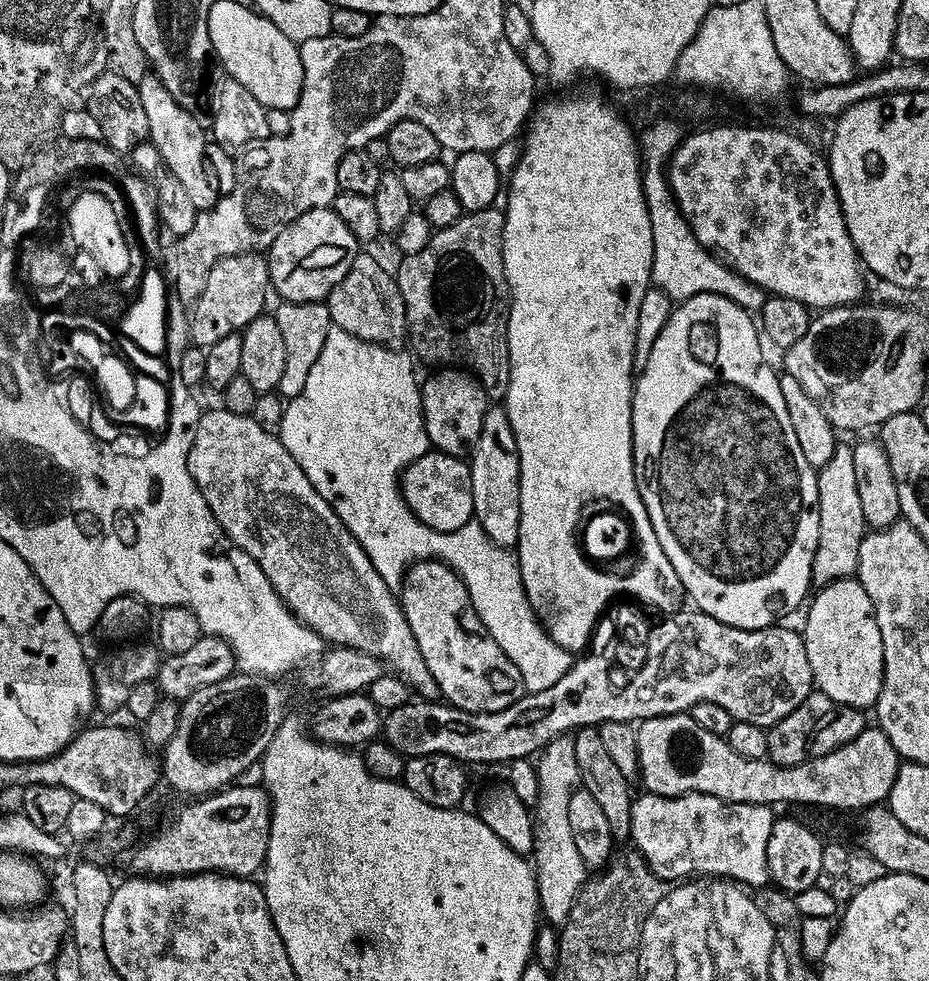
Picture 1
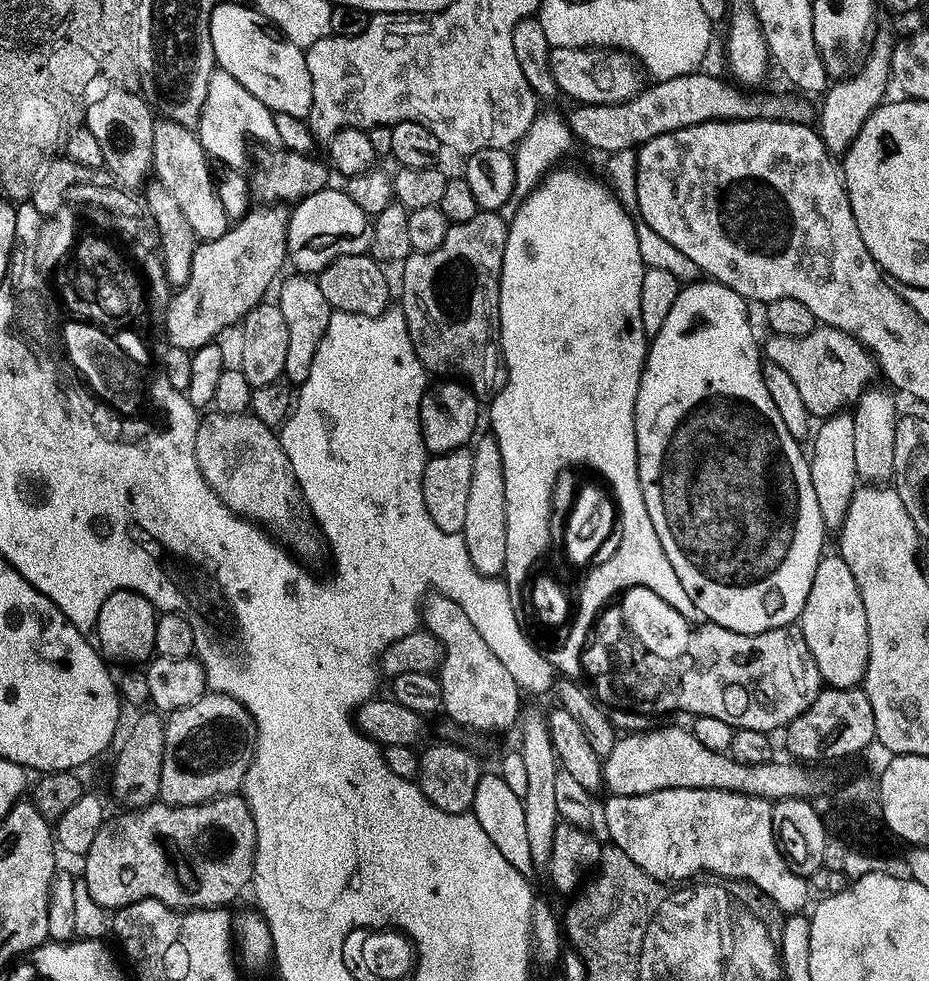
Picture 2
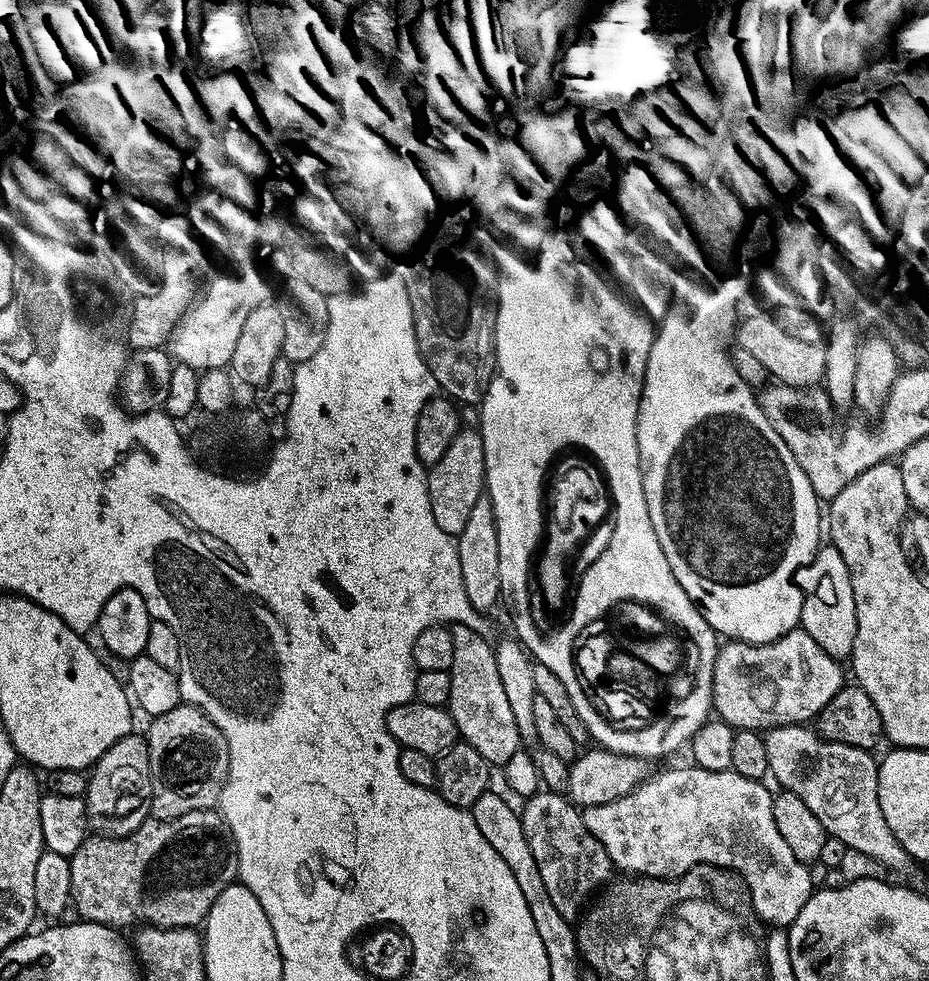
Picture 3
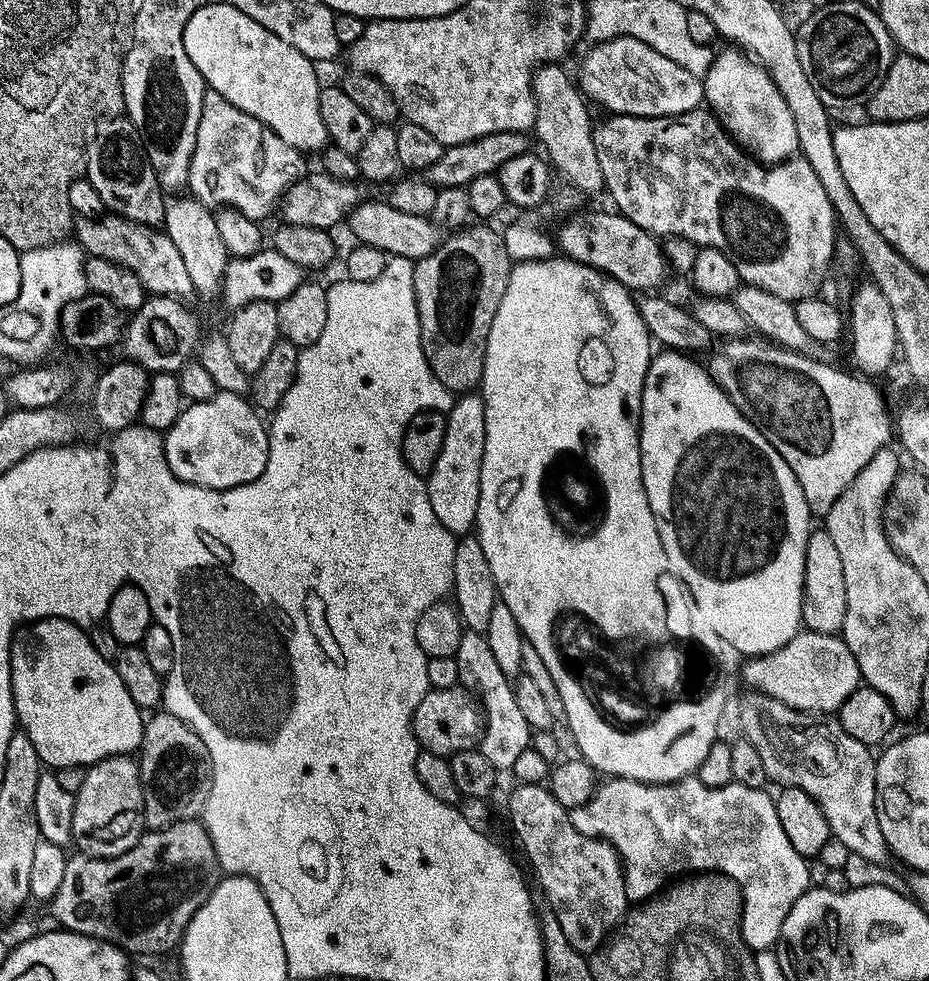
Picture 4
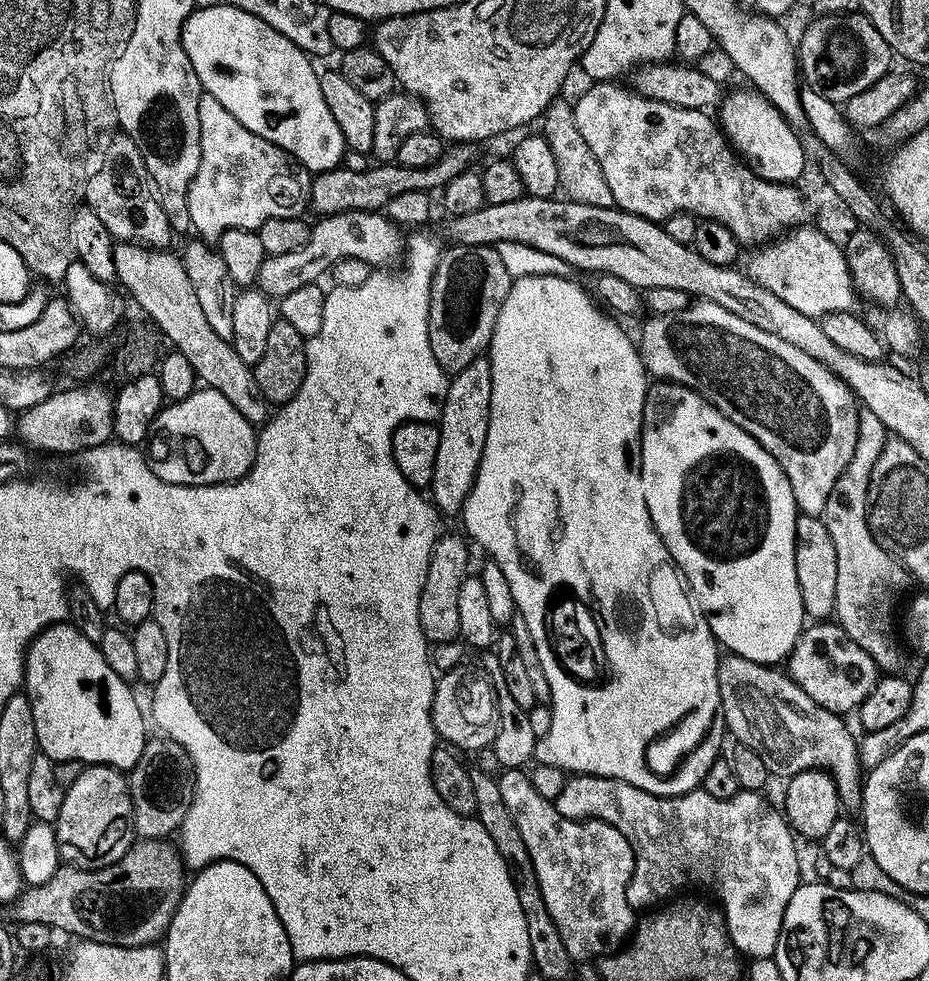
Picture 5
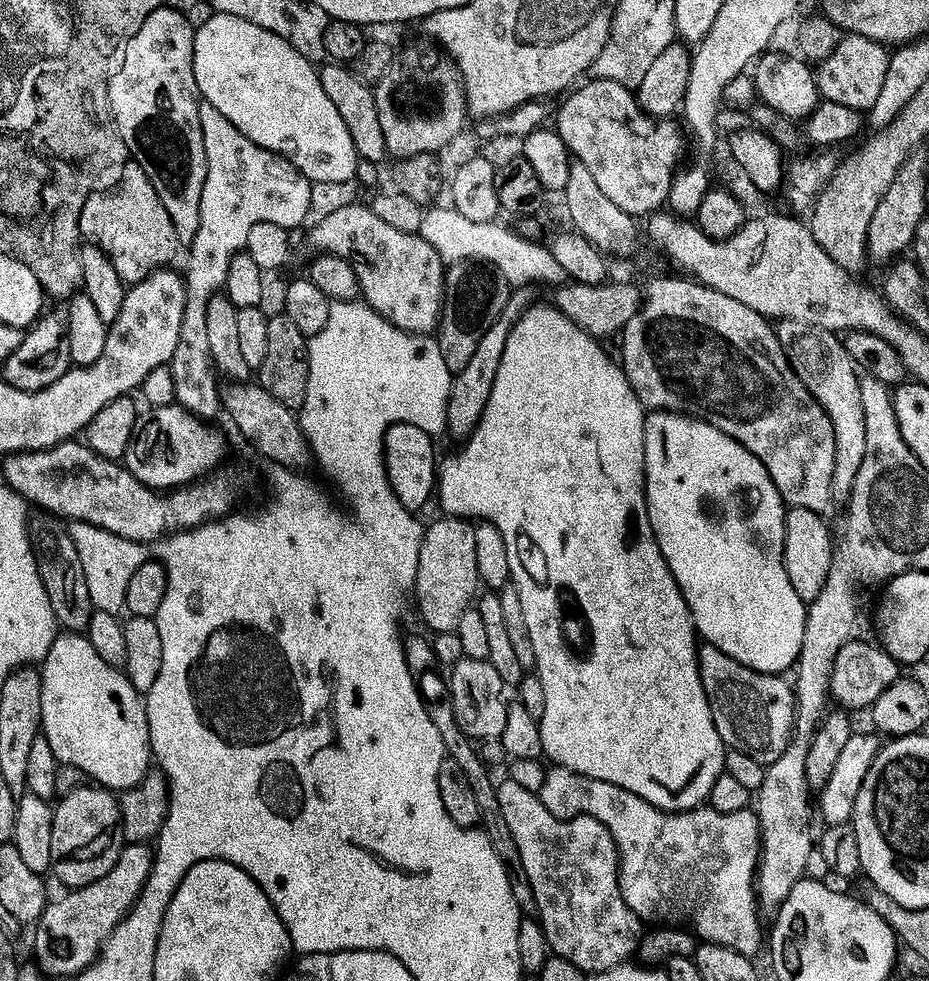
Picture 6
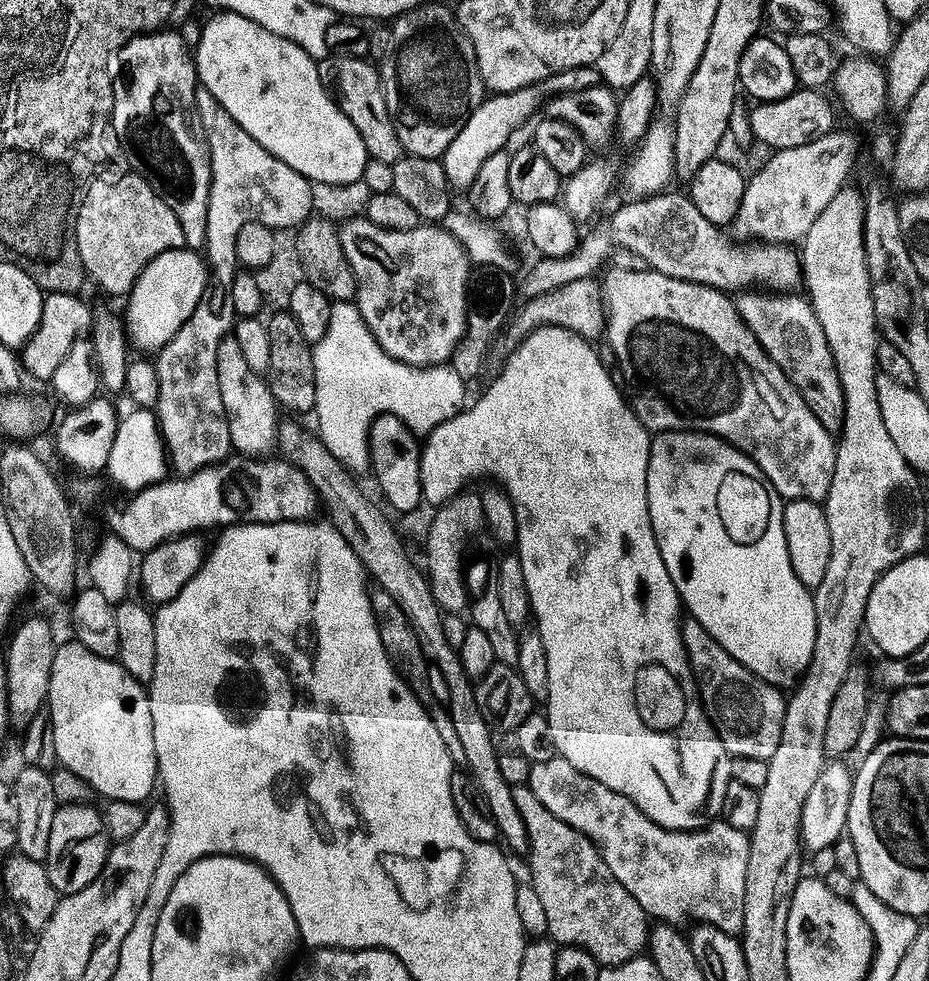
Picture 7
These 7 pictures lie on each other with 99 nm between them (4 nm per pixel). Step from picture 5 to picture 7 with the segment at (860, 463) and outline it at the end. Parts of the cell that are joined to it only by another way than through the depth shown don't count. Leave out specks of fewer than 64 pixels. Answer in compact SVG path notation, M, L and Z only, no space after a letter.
M760 290L741 291L735 297L736 309L763 351L787 374L788 380L800 392L822 426L828 432L839 433L844 420L844 391L829 340L816 311L807 297L792 296L796 294L770 295Z

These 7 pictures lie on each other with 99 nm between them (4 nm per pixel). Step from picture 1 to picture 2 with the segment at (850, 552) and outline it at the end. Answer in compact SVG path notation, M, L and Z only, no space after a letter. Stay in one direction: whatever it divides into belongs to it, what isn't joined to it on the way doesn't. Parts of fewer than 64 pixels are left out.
M849 411L836 412L825 417L816 436L813 435L814 448L808 465L810 466L810 482L814 486L814 495L818 497L818 506L822 510L824 527L828 530L838 530L844 524L846 510L850 510L850 502L858 487L856 475L855 429L852 413Z

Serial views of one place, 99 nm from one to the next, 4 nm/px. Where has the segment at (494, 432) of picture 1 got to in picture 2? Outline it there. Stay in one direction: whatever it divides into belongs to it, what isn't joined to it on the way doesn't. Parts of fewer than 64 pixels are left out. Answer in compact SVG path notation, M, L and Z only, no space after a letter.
M491 434L482 436L475 441L476 448L471 449L472 481L470 499L466 501L466 522L462 535L472 565L483 576L499 577L506 562L506 482L502 474L502 454L498 450L498 442Z

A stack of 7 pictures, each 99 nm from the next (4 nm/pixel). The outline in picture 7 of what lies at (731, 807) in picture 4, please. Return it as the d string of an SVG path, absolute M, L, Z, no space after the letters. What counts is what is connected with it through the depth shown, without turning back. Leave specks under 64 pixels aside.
M554 754L546 762L532 765L528 788L534 790L538 802L562 818L574 830L586 834L596 842L610 874L626 886L626 890L655 921L684 926L687 920L696 924L709 924L734 937L744 931L744 903L746 902L746 866L750 858L749 833L730 826L723 818L713 819L702 828L663 828L645 812L638 810L630 798L602 786L582 770L570 766L559 754Z

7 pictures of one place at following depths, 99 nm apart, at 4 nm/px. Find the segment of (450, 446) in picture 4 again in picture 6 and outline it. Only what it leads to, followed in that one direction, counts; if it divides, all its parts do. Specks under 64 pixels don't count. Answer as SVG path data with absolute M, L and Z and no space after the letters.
M527 286L513 287L509 291L506 306L502 306L502 314L498 314L498 318L488 327L486 334L478 338L478 347L474 349L470 362L466 362L465 368L453 375L446 421L450 435L467 438L478 426L486 410L486 402L490 402L490 390L494 390L494 378L498 378L498 362L502 362L502 350L506 350L506 338L521 314L533 303L531 290L533 289Z

